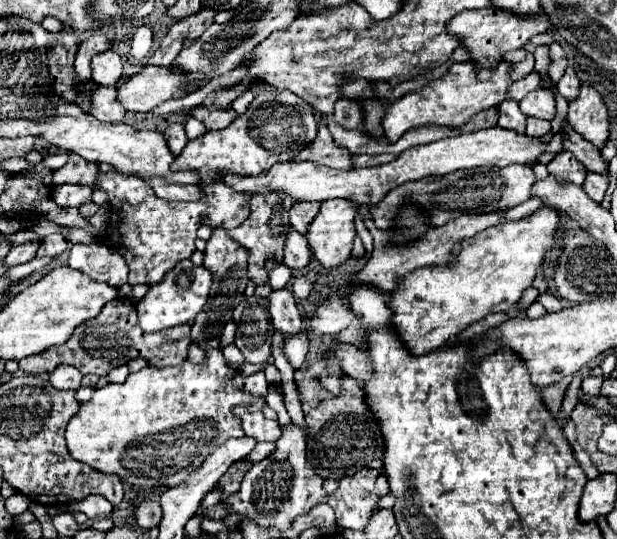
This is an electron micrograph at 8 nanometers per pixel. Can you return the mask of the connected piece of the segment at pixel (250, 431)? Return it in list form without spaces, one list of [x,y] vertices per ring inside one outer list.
[[[236,405],[232,413],[242,421],[244,433],[258,441],[278,441],[282,435],[278,421],[266,419],[262,411],[248,411],[246,405]]]

